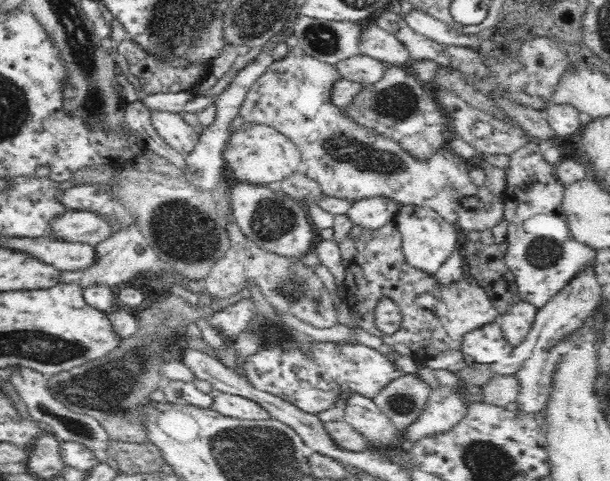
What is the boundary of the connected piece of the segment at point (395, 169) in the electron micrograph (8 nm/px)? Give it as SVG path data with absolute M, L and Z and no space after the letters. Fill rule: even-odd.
M298 46L292 48L288 51L288 54L284 54L282 58L278 58L278 61L274 61L273 65L266 66L266 72L262 73L250 88L246 90L246 98L244 98L244 102L242 106L238 107L237 116L240 116L242 120L246 120L247 123L256 123L259 125L268 125L272 128L278 130L282 134L285 134L296 146L298 150L301 152L301 168L303 172L307 174L308 177L312 178L314 181L318 181L320 183L320 187L322 187L322 191L324 194L328 196L334 196L336 198L348 199L350 202L355 202L358 199L363 199L366 197L371 197L374 195L386 195L394 199L395 201L401 202L403 205L414 205L421 207L428 207L434 209L442 218L445 218L449 223L458 224L460 228L464 228L465 232L470 232L472 230L480 231L486 230L486 228L492 229L498 222L503 219L504 212L504 203L502 202L501 196L498 194L494 194L488 190L487 187L482 186L474 186L471 183L469 172L472 164L466 162L463 158L456 155L454 153L454 147L452 145L442 146L439 149L436 149L430 156L430 158L419 158L419 156L415 156L411 154L406 147L402 147L396 139L392 139L392 137L388 137L388 135L384 135L382 133L378 133L378 131L374 131L372 127L368 127L368 125L364 125L364 123L358 123L350 113L346 113L344 108L336 106L332 101L332 94L334 91L334 86L338 80L342 79L342 75L335 68L334 65L326 64L316 58L312 58L306 53L304 53ZM462 196L475 196L481 200L482 206L476 210L476 212L464 212L461 208L458 208L458 200L462 198Z

